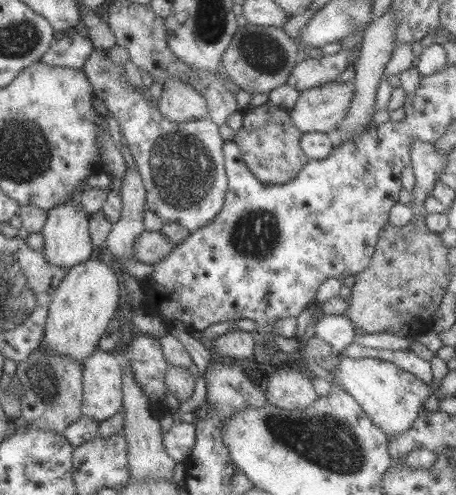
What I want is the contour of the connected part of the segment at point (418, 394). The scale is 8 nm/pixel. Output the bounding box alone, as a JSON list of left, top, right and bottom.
[331,356,436,439]

